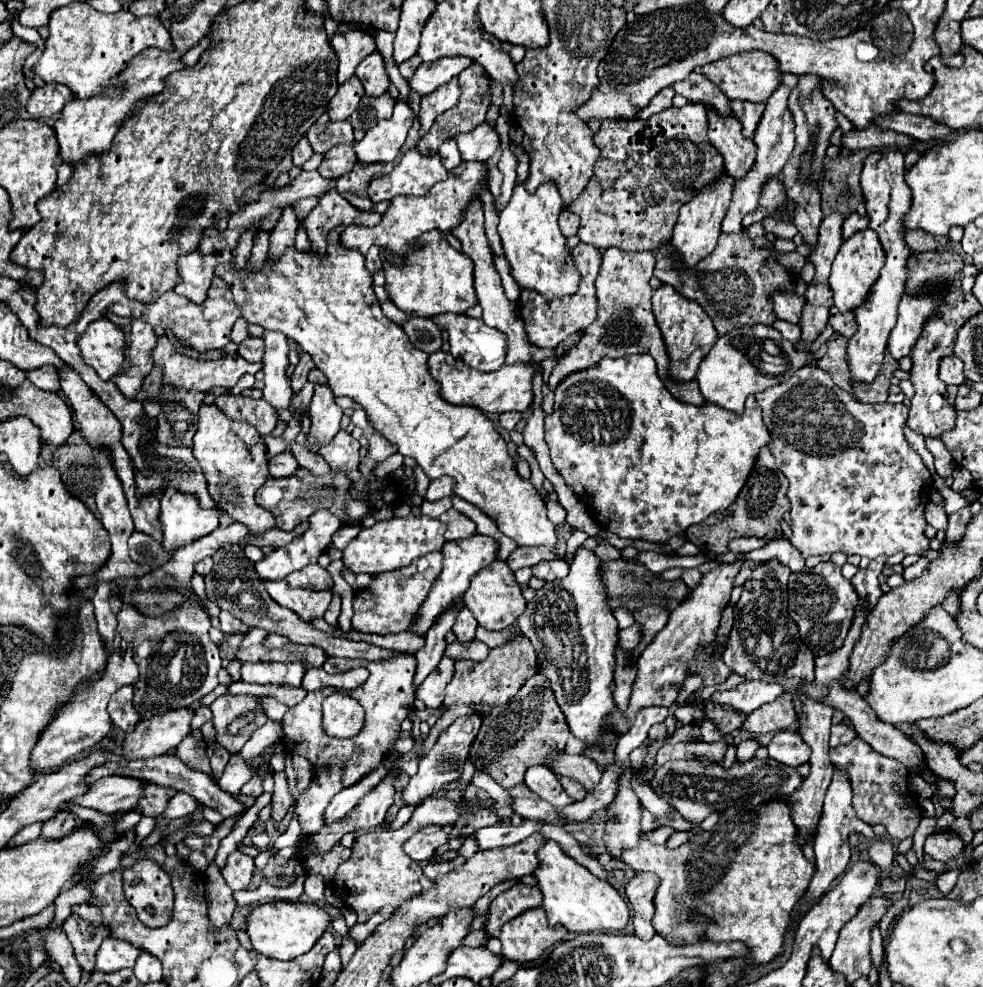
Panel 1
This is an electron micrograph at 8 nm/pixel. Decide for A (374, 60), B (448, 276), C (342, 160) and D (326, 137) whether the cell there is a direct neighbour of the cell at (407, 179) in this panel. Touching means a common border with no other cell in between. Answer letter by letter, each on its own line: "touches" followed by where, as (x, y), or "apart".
A: apart
B: apart
C: apart
D: apart

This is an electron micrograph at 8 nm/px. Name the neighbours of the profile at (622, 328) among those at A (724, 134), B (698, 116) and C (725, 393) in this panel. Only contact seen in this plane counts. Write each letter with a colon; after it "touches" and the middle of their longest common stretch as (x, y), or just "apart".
A: apart
B: touches (629, 250)
C: touches (700, 391)

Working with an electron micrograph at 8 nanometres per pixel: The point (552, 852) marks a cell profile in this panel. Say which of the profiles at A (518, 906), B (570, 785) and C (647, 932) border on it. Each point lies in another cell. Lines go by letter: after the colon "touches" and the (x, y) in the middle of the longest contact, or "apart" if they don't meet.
A: touches (541, 893)
B: apart
C: touches (628, 905)

